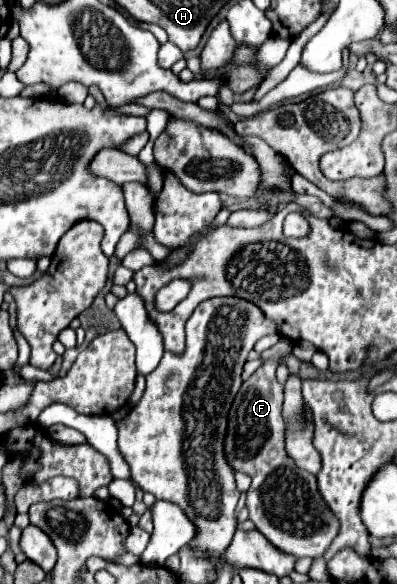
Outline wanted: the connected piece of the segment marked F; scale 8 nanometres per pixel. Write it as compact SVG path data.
M280 340L262 352L266 360L240 388L228 412L228 428L224 436L224 456L234 472L246 472L252 484L246 492L246 508L256 524L276 548L294 556L320 558L340 532L338 516L324 502L314 474L300 470L284 452L284 420L282 420L282 386L276 380L280 356L292 346Z

